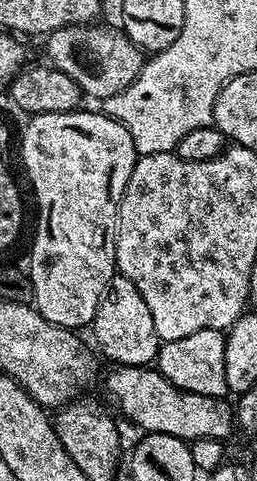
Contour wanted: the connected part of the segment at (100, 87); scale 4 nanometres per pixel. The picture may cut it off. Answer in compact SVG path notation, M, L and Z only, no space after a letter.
M80 25L57 29L46 36L50 66L68 74L84 96L92 95L96 101L113 97L125 90L141 73L144 52L118 26Z

